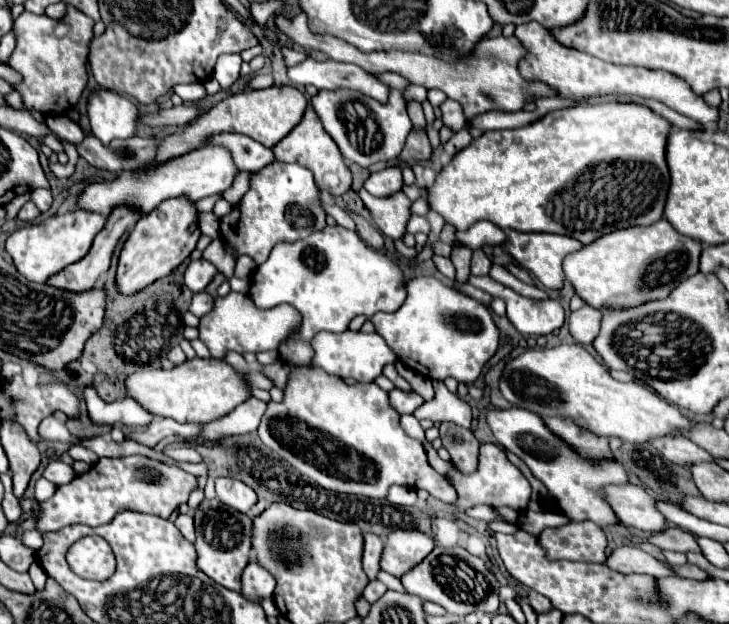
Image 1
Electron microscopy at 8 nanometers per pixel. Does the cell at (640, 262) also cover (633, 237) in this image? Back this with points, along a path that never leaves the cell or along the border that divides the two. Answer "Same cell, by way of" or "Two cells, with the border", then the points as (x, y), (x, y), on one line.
Same cell, by way of (624, 250)

